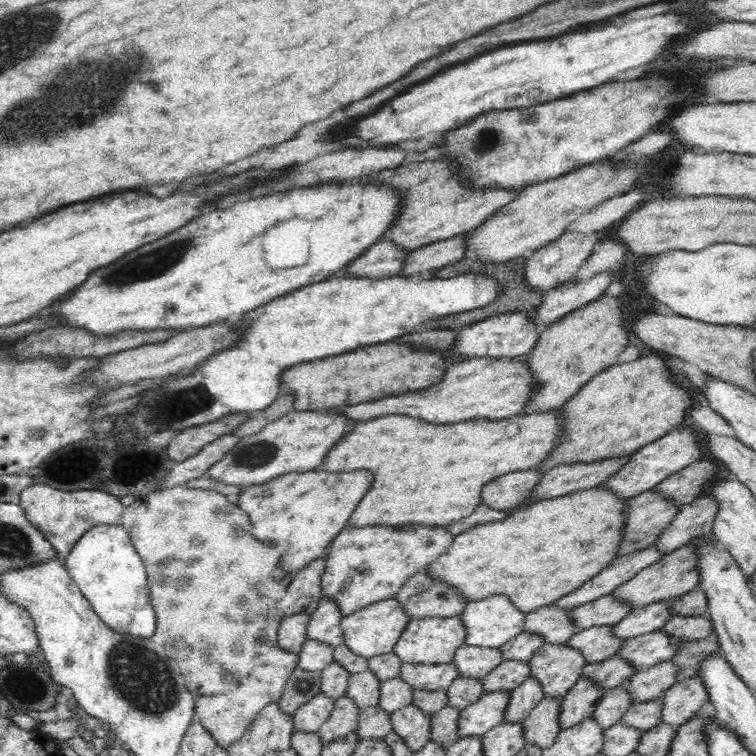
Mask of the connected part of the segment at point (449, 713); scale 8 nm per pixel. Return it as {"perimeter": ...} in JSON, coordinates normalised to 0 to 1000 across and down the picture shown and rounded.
{"perimeter":[[[590,933],[570,946],[569,980],[590,992],[606,978],[606,950],[610,939]]]}

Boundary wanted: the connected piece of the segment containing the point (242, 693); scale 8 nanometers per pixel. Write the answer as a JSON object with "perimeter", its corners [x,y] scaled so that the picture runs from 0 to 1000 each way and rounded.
{"perimeter":[[[365,856],[365,864],[364,878],[347,878],[347,881],[336,884],[328,897],[320,897],[317,907],[312,910],[312,915],[307,915],[307,921],[288,918],[288,921],[259,922],[257,947],[299,992],[310,980],[319,978],[325,971],[339,946],[351,934],[366,929],[373,921],[378,901],[393,885],[394,865],[370,856]]]}

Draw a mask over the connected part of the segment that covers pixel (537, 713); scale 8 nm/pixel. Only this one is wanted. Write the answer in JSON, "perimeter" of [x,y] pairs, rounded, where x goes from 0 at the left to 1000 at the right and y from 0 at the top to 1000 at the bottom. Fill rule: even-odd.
{"perimeter":[[[720,922],[704,942],[692,952],[696,983],[714,987],[718,991],[733,984],[741,963],[741,937],[743,922]]]}

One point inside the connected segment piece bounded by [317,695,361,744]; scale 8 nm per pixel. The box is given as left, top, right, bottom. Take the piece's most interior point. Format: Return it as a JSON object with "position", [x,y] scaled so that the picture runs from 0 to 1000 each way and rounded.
{"position":[454,951]}

